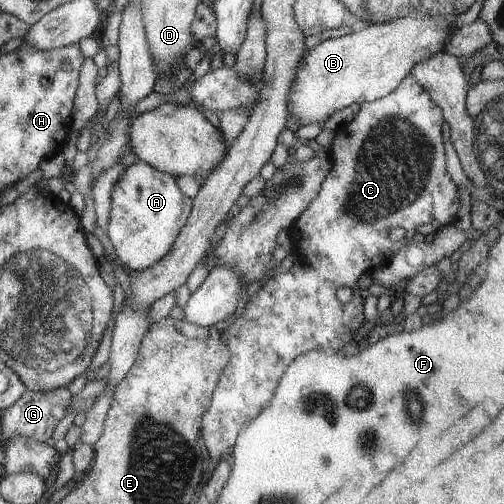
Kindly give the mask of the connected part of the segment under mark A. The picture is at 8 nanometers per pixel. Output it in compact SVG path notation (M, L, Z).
M140 160L127 166L111 191L110 222L106 233L117 254L114 263L138 272L158 262L172 248L192 207L193 198L180 191L171 174Z

